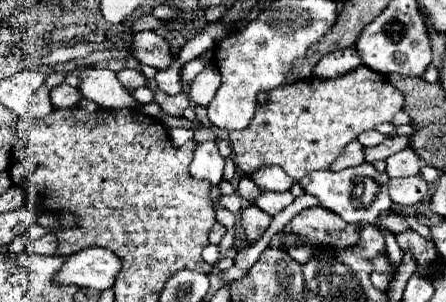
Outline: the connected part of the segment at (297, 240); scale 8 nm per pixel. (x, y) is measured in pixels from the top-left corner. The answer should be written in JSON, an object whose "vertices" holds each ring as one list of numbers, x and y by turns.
{"vertices":[[314,206,314,208,300,212,298,216,294,216,290,220,290,224,286,224,282,240,278,244,272,242,270,246,284,248,296,262,304,264,310,256,314,256,318,246,332,244,332,246,338,246,338,248,348,248,348,246,354,246,356,242,358,242,358,232,356,232,354,224,346,224,342,218,338,218,338,214,334,214,334,212,330,212,322,206]]}

